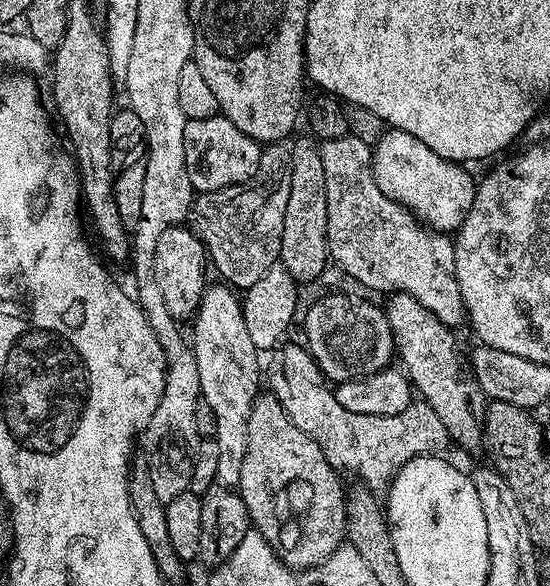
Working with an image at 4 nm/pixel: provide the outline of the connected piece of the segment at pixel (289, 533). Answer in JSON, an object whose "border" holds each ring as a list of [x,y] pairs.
{"border":[[[262,392],[254,399],[248,426],[248,452],[244,452],[244,468],[240,468],[237,491],[242,495],[250,513],[253,529],[266,537],[283,564],[291,570],[311,570],[322,562],[330,562],[346,538],[346,490],[339,471],[328,464],[328,456],[312,440],[304,436],[284,412],[280,400],[273,393]]]}

